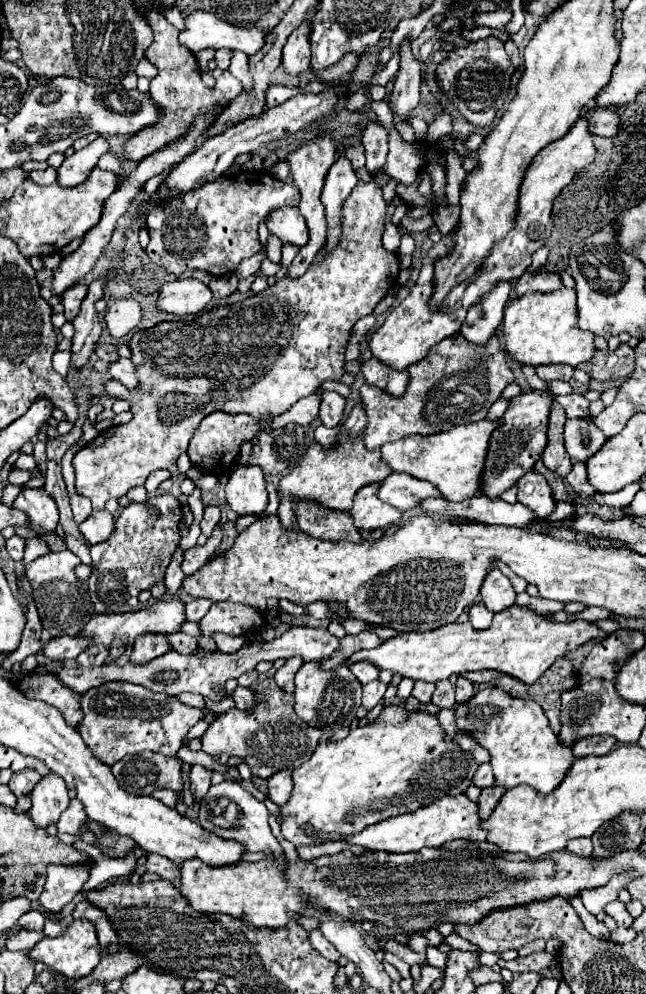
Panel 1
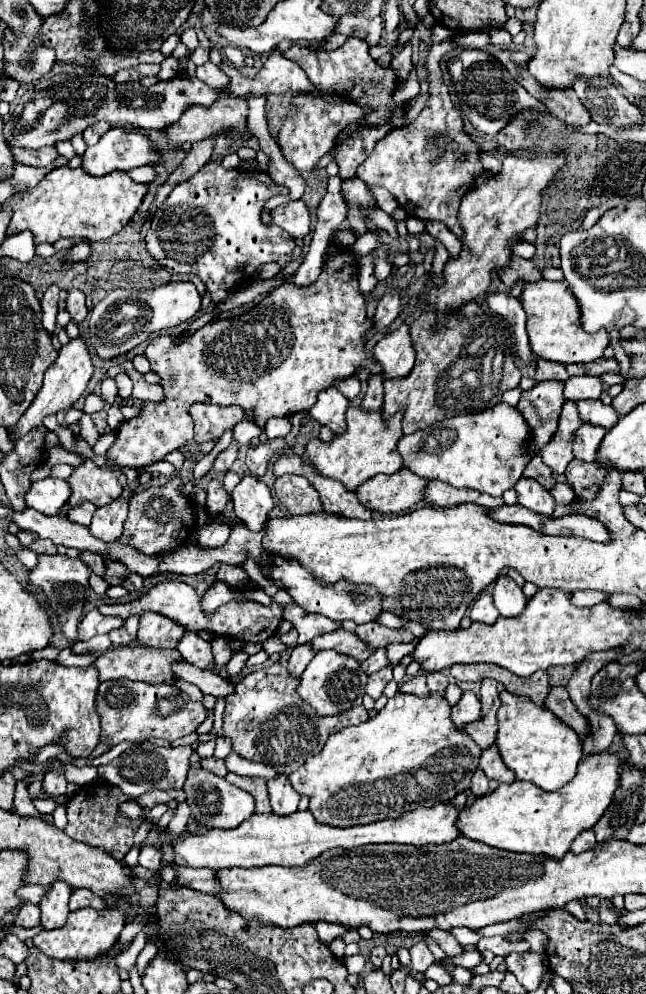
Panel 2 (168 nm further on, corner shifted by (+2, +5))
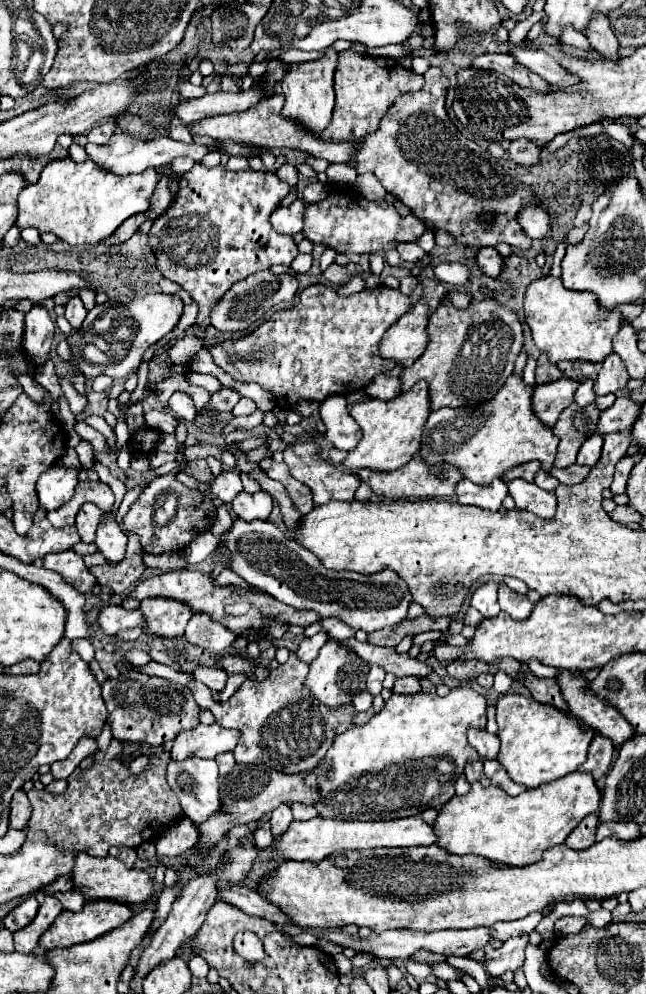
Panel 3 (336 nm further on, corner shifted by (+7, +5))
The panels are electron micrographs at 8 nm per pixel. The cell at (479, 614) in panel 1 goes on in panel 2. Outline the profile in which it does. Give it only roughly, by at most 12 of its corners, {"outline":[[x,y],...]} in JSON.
{"outline":[[490,594],[482,596],[470,608],[474,622],[496,622],[498,610]]}

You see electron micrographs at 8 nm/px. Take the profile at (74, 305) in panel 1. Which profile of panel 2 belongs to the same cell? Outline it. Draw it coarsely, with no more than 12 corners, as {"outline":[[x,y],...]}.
{"outline":[[68,290],[66,310],[72,320],[82,322],[88,314],[86,294]]}

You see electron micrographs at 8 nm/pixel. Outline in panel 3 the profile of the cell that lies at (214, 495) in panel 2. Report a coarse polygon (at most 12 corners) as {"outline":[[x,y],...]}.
{"outline":[[221,472],[211,494],[223,504],[243,490],[239,472]]}

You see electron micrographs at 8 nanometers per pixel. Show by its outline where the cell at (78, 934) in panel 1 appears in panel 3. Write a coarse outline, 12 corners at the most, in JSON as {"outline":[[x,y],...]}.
{"outline":[[87,900],[63,910],[41,936],[41,950],[95,940],[125,924],[131,908]]}

